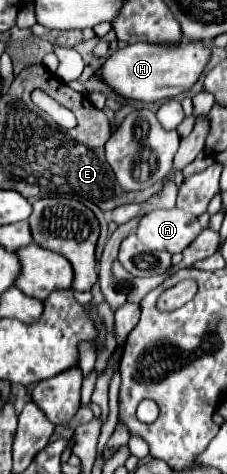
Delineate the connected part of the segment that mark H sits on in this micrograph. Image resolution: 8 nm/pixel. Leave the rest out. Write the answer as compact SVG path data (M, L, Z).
M182 39L176 47L160 47L158 43L134 43L114 51L102 71L100 79L116 89L122 97L138 101L162 101L178 97L200 79L206 65L210 63L210 47L200 41Z

